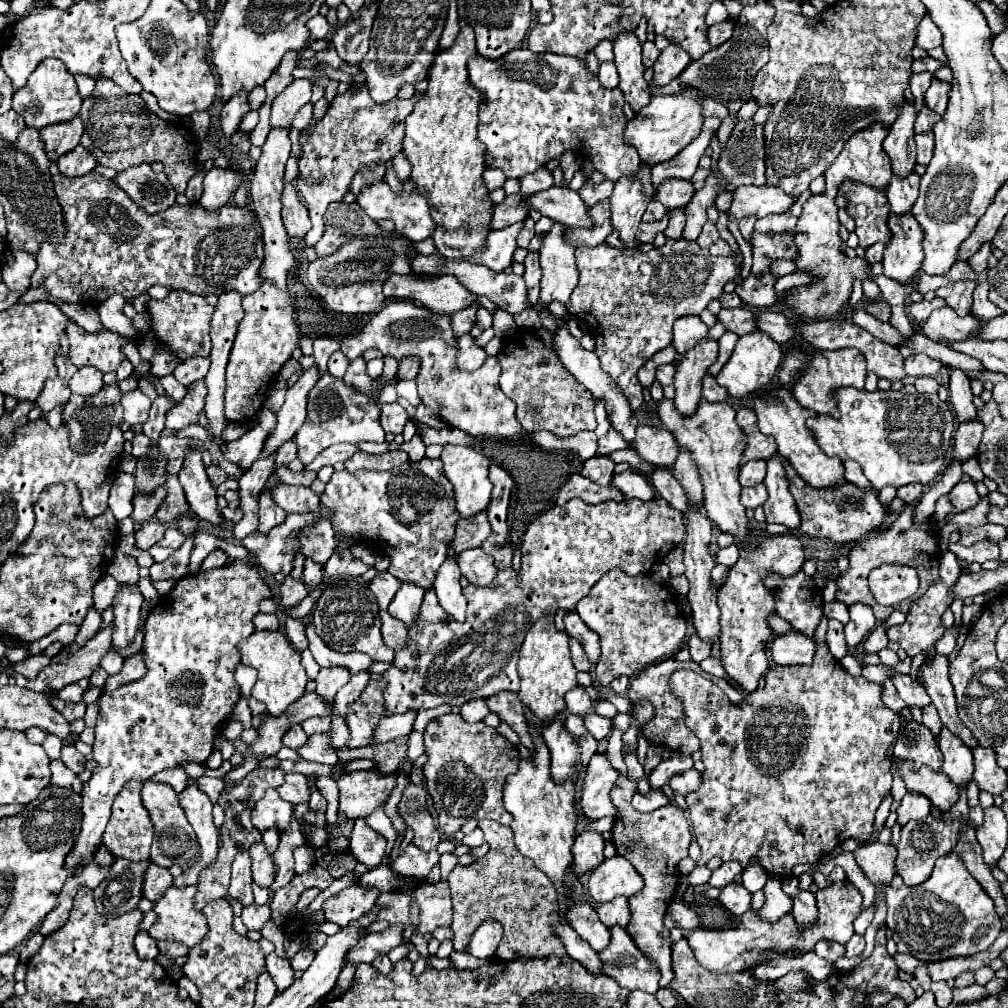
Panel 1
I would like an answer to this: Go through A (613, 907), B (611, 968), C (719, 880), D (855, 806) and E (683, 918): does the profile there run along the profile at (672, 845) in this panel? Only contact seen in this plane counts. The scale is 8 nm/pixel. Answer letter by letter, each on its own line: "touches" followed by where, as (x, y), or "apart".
A: touches (628, 912)
B: touches (644, 955)
C: apart
D: touches (690, 825)
E: touches (670, 905)

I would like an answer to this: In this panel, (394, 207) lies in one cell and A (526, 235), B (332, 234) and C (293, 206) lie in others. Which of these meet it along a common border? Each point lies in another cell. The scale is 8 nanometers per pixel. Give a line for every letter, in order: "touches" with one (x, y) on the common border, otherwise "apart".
A: apart
B: touches (365, 212)
C: apart

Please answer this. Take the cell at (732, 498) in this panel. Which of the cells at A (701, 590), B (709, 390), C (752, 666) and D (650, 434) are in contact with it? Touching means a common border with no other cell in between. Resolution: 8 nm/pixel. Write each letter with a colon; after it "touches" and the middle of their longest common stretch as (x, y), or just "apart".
A: touches (708, 517)
B: touches (714, 402)
C: touches (747, 544)
D: touches (672, 434)

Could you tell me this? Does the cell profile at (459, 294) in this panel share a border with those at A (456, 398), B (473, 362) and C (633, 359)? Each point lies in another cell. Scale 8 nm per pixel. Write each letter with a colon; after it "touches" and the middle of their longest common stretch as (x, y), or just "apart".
A: touches (435, 311)
B: apart
C: apart

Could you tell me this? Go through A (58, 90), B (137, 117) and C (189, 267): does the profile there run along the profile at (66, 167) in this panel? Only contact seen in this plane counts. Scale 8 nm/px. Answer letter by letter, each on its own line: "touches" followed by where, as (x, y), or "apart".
A: apart
B: touches (89, 151)
C: touches (71, 176)

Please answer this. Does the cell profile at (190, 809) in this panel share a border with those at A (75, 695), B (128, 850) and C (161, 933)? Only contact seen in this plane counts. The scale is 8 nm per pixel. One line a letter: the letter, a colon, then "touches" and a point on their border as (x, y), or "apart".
A: apart
B: apart
C: touches (184, 886)

